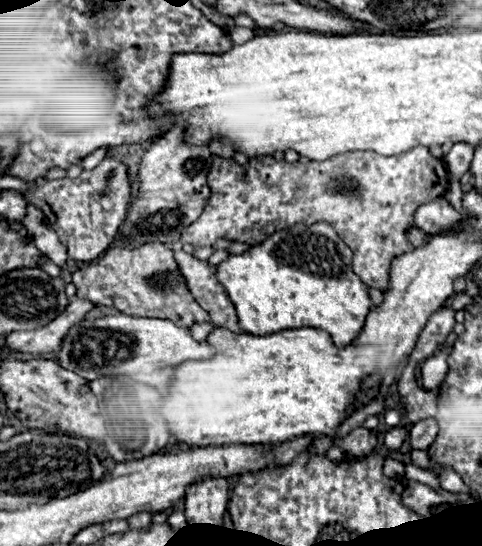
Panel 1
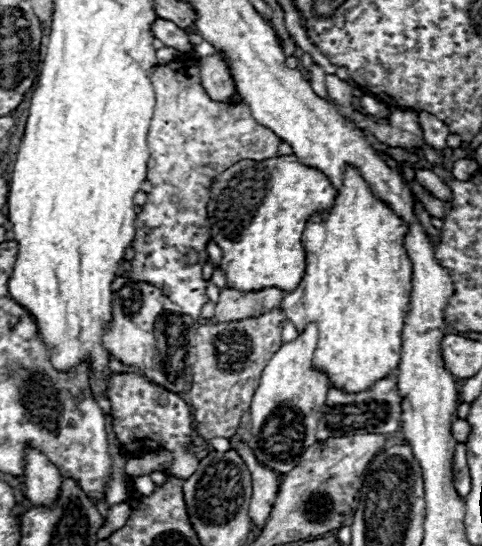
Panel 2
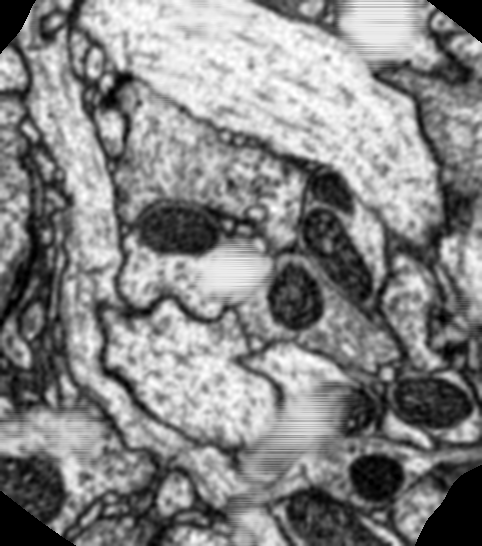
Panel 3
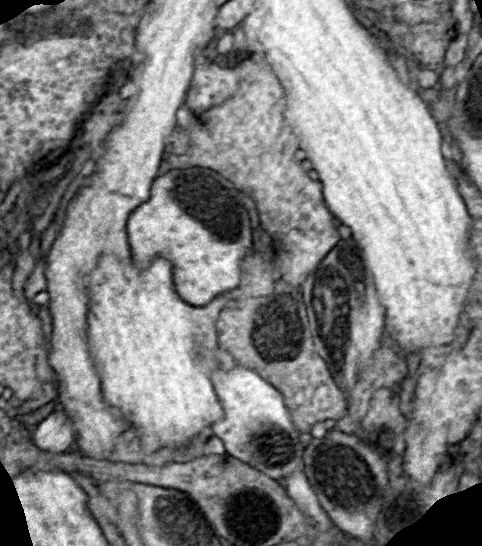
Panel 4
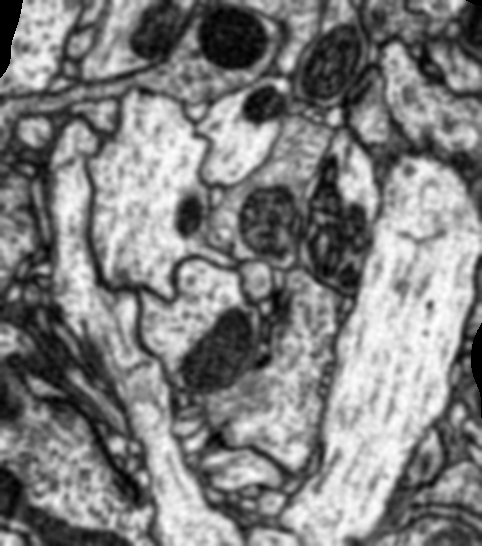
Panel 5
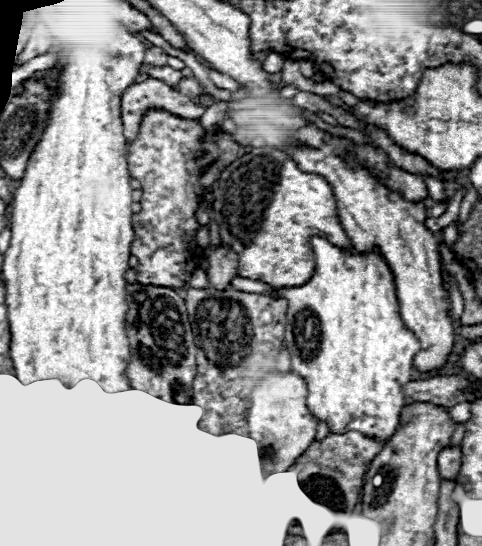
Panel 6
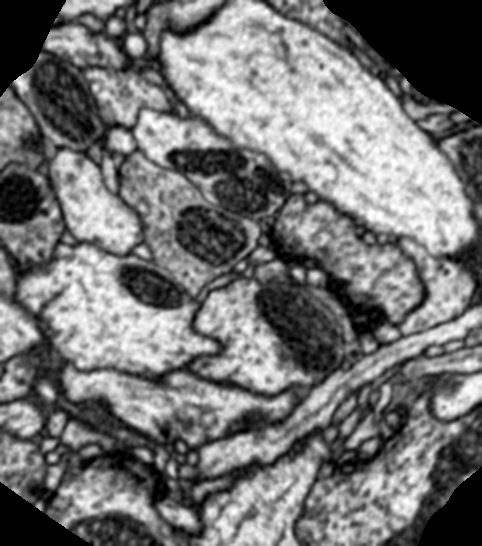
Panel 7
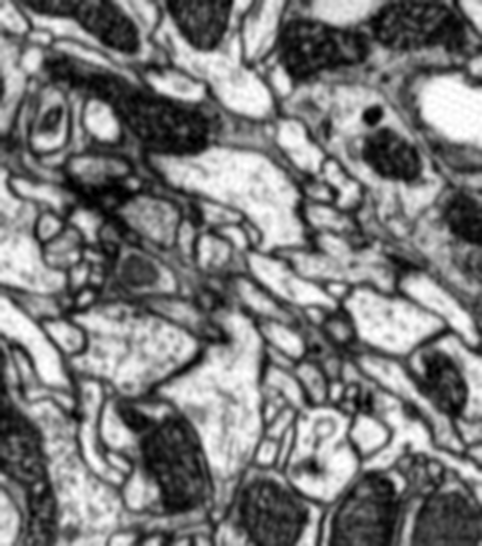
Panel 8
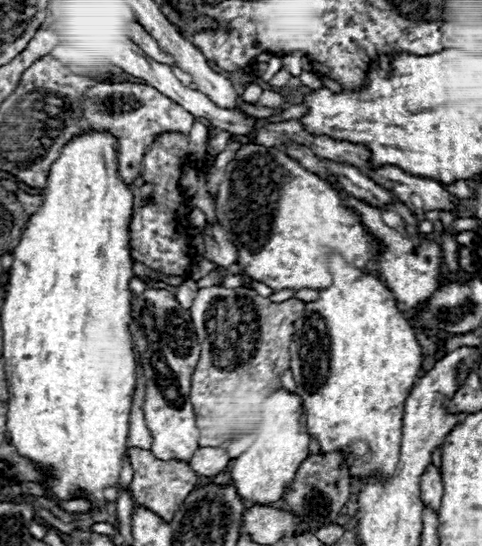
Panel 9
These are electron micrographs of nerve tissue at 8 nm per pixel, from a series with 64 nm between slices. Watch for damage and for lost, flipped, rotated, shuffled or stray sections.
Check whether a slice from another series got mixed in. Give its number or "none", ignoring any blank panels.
8

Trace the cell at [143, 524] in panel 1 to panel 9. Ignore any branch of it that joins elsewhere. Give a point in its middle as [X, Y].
[432, 487]

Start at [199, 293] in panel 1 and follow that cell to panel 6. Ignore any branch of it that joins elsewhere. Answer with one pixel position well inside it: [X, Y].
[224, 265]

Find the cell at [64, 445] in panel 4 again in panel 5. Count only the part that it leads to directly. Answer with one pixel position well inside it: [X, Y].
[37, 131]

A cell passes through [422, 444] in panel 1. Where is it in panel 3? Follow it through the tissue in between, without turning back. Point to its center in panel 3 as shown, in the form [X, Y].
[12, 346]

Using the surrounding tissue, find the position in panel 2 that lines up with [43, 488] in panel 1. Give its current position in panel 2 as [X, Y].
[409, 512]

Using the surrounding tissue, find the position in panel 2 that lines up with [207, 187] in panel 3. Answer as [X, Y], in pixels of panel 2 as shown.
[192, 199]

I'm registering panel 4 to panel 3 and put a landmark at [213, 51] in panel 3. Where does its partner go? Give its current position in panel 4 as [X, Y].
[331, 81]

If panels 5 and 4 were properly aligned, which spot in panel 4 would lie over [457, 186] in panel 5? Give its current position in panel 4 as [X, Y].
[458, 325]

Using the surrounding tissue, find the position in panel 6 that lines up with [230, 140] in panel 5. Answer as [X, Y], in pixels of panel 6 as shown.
[287, 408]

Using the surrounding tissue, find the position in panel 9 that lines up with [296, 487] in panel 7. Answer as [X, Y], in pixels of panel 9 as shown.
[367, 109]

